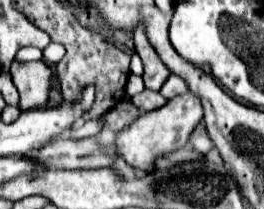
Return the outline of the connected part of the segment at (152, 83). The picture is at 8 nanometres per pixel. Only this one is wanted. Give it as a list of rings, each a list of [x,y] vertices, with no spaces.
[[[141,27],[135,29],[133,33],[133,39],[135,39],[135,49],[137,49],[137,55],[141,57],[143,65],[145,65],[145,73],[143,73],[143,81],[145,81],[145,87],[151,89],[151,91],[159,91],[161,85],[167,81],[167,77],[171,75],[171,71],[163,65],[163,61],[159,59],[159,55],[155,53],[155,49],[151,47],[151,43],[147,41],[145,33]]]

